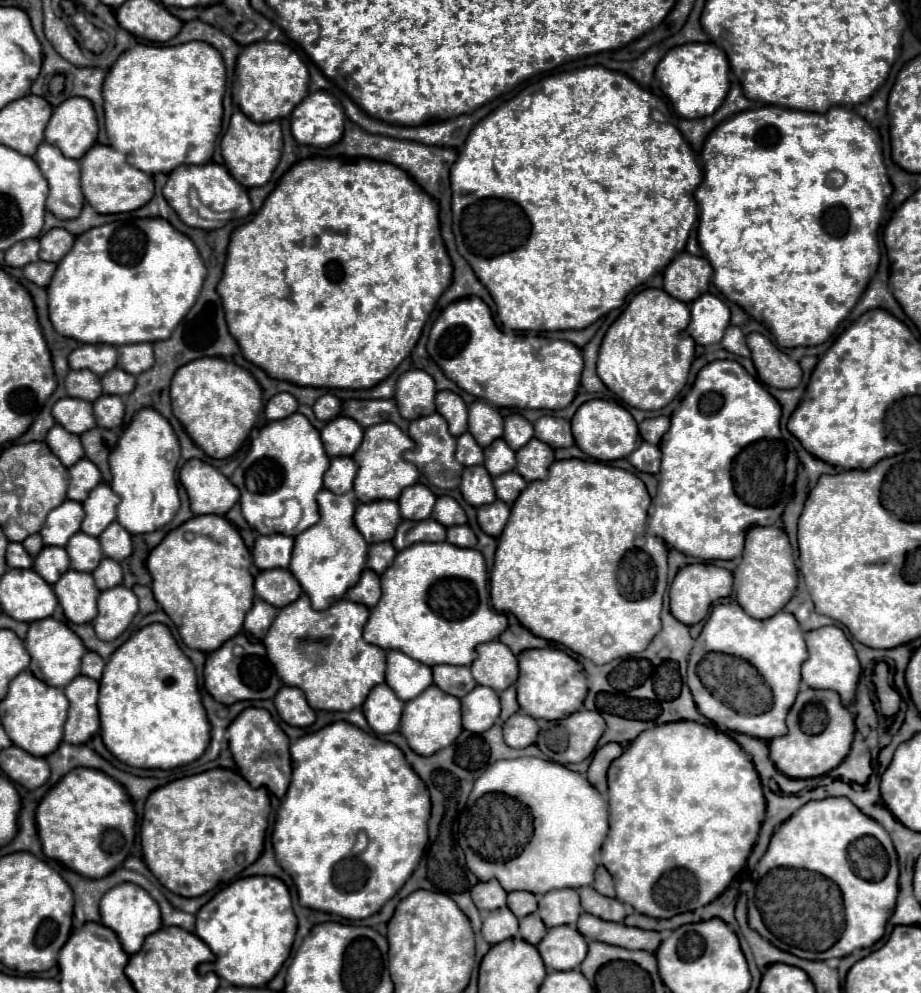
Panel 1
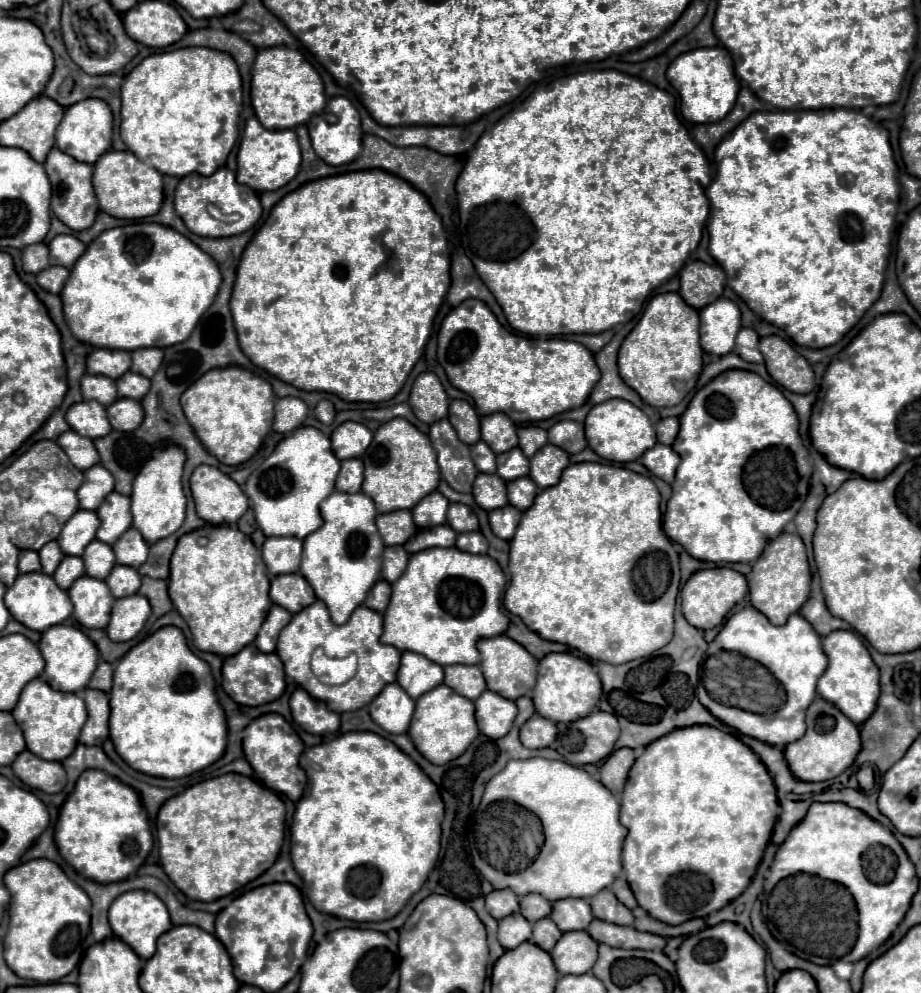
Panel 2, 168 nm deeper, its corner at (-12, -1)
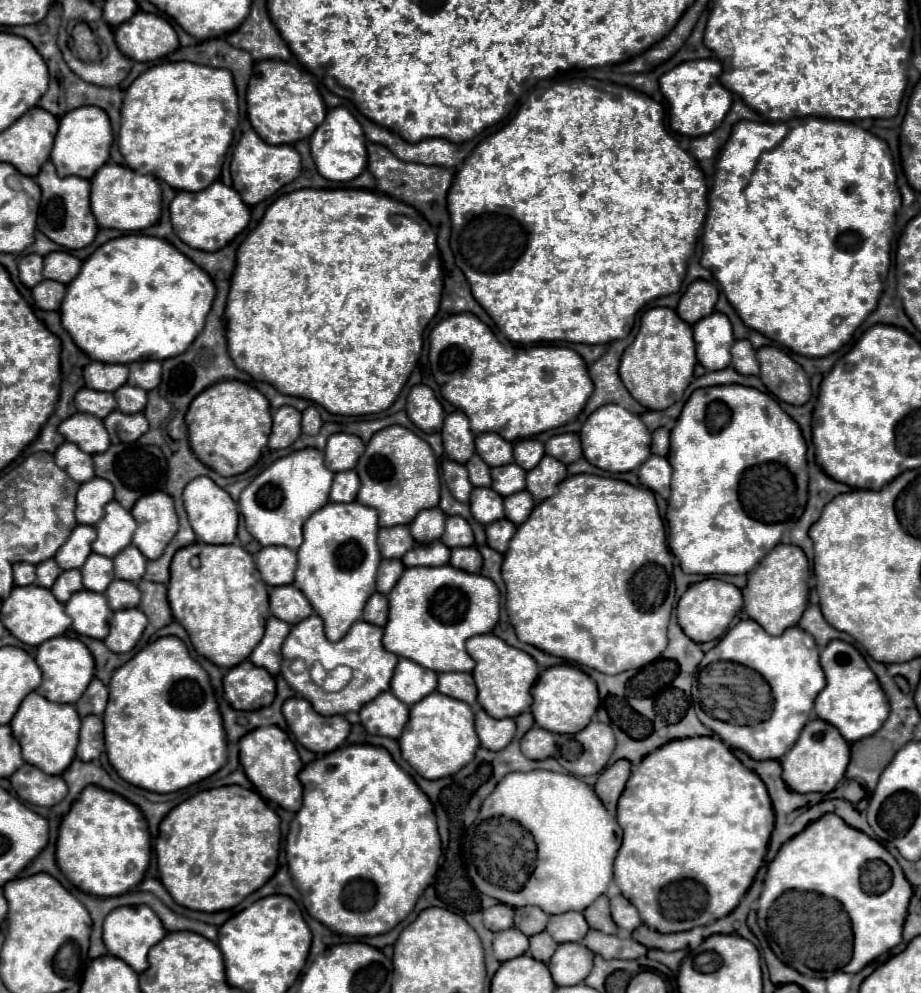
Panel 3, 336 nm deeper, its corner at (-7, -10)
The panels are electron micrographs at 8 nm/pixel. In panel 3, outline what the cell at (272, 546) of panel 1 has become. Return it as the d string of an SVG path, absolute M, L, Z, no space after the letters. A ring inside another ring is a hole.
M263 547L257 553L257 569L261 579L271 585L291 585L297 569L297 553L289 547Z

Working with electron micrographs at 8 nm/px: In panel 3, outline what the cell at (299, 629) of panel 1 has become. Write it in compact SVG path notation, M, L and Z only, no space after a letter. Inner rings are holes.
M311 615L307 619L299 621L299 625L293 625L291 633L287 635L287 639L283 643L283 657L285 659L283 659L281 675L287 679L287 683L297 693L301 693L307 701L311 701L311 705L317 713L345 715L349 711L359 711L367 701L375 699L379 693L389 689L393 669L399 661L399 657L395 653L387 653L387 649L383 649L381 639L383 639L381 627L371 625L367 621L357 621L341 641L331 643L323 633L321 617ZM315 661L319 661L325 669L335 669L337 665L347 665L353 669L353 677L347 683L347 687L341 689L339 693L327 693L319 685L315 685L309 677L309 669Z

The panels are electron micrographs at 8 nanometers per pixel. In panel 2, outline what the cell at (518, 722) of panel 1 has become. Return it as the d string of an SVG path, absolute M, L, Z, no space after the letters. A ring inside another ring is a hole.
M534 714L520 728L520 742L526 748L548 748L556 740L556 724Z

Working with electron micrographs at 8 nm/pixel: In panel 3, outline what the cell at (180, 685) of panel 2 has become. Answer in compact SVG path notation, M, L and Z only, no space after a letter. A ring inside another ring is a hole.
M161 637L141 649L131 661L119 667L109 683L109 703L103 715L104 743L109 763L127 783L155 791L173 793L185 789L227 763L227 741L223 719L215 701L213 687L205 669L189 655L187 645L179 637Z

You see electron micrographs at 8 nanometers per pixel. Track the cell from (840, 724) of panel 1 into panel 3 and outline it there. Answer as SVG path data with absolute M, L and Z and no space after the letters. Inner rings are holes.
M813 719L803 727L795 745L781 759L783 781L787 783L789 789L797 793L811 793L811 791L829 793L845 775L847 763L849 763L849 743L841 737L841 733L833 725L821 719Z

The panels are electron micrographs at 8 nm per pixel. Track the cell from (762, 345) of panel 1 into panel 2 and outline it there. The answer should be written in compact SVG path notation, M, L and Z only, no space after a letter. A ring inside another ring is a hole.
M766 336L760 340L760 352L776 384L796 394L806 394L814 388L812 366L786 340L780 336Z

